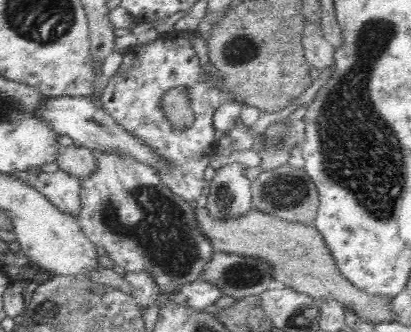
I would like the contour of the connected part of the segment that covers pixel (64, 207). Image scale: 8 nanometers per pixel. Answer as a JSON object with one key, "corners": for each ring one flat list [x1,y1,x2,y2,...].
{"corners":[[43,169,38,174,20,174,26,183,40,191,56,209,63,214,76,217,81,206,81,179,62,169]]}

